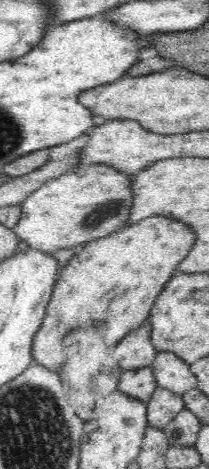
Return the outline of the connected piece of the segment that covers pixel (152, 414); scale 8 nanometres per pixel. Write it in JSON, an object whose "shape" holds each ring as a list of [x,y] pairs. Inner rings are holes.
{"shape":[[[161,387],[152,392],[146,405],[148,426],[161,430],[184,409],[182,395],[176,395]]]}

